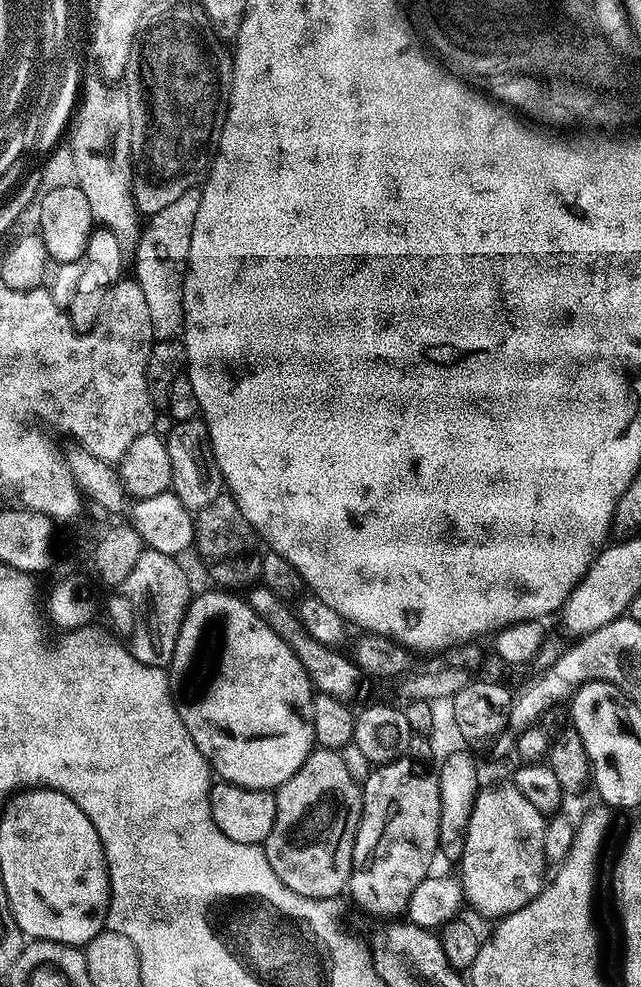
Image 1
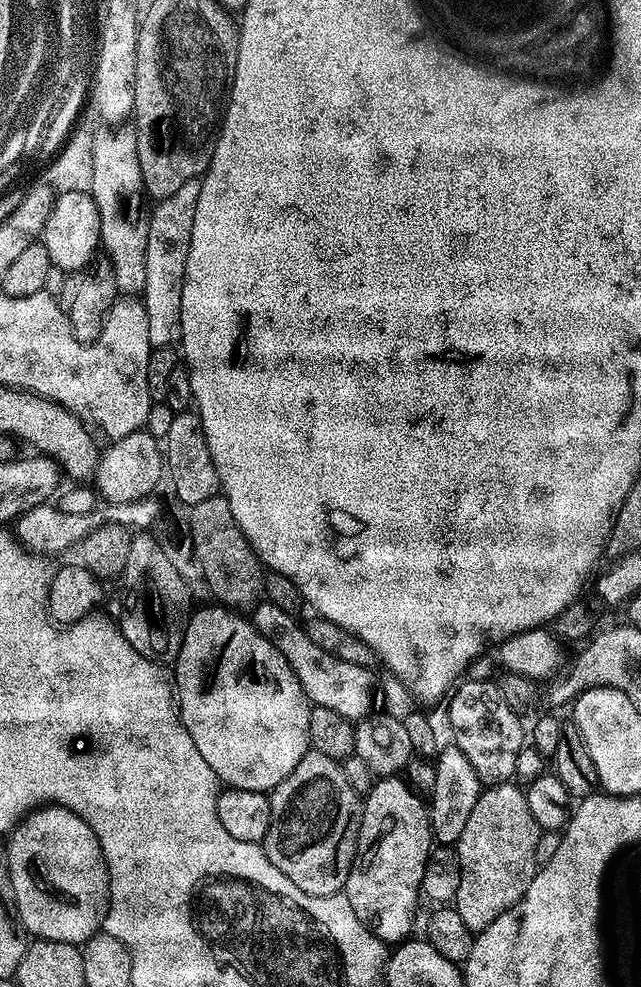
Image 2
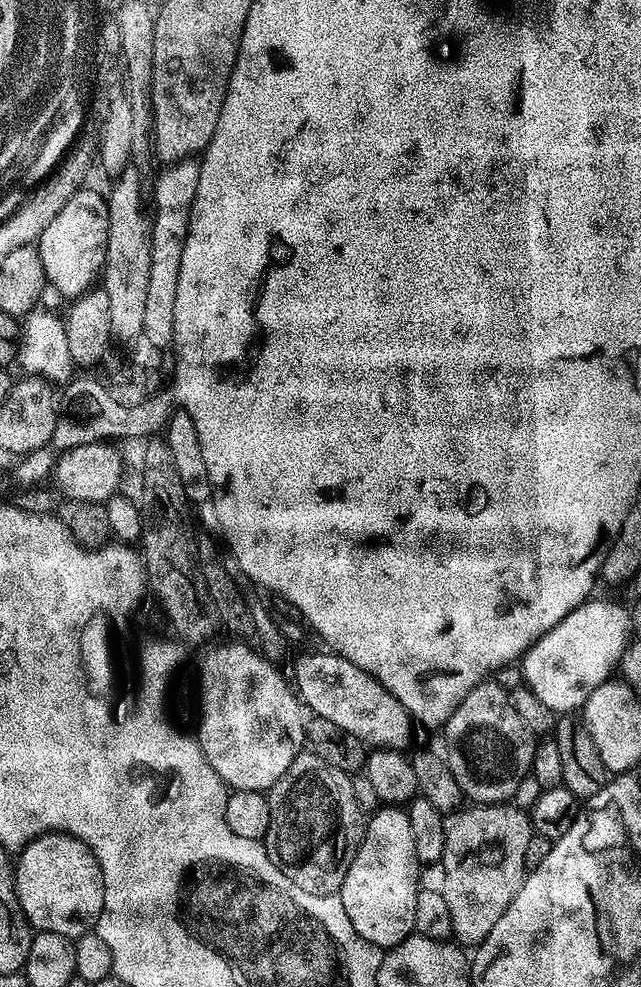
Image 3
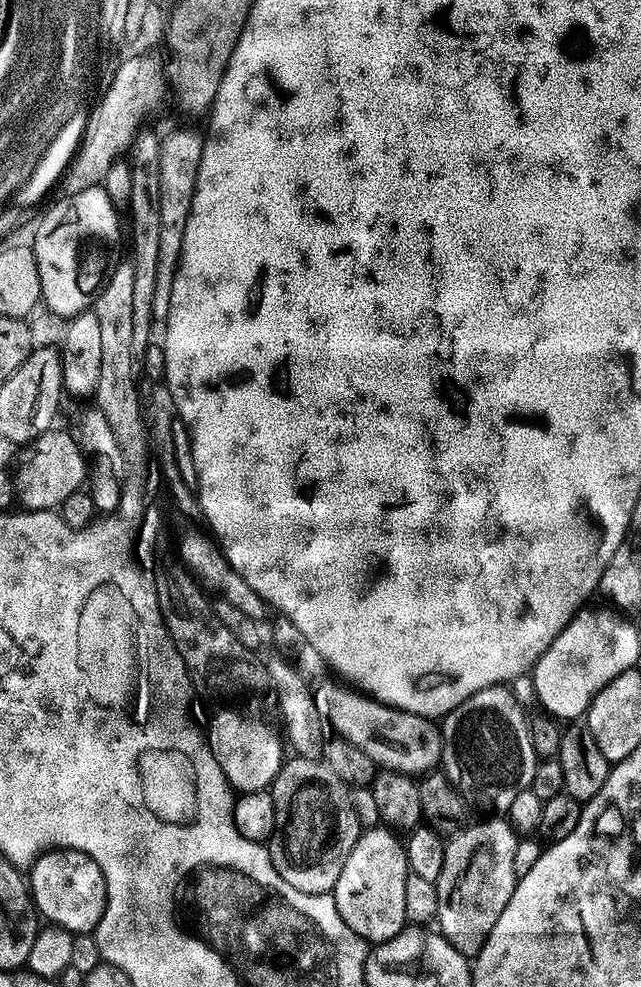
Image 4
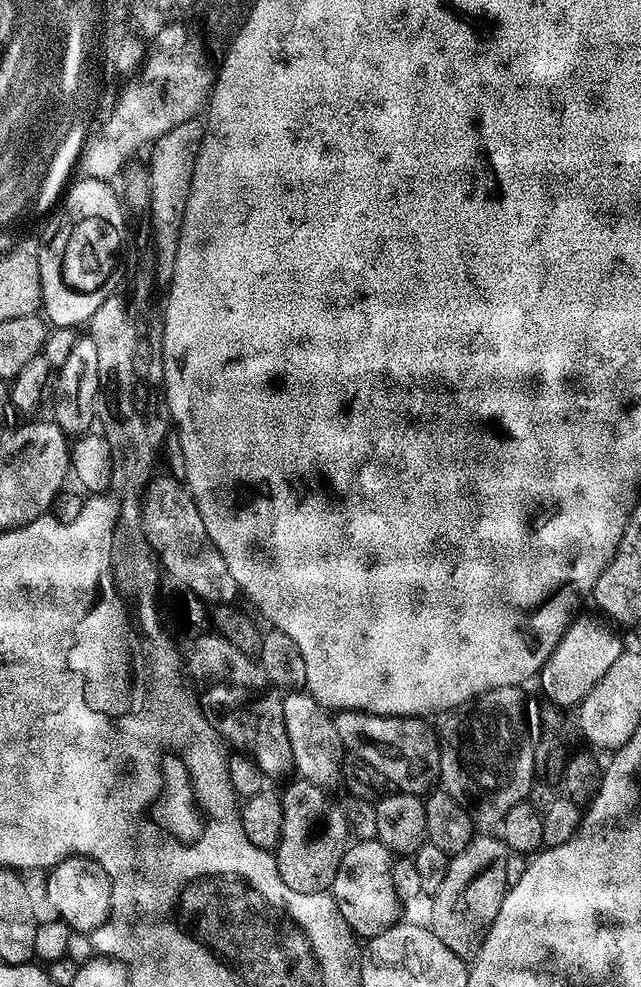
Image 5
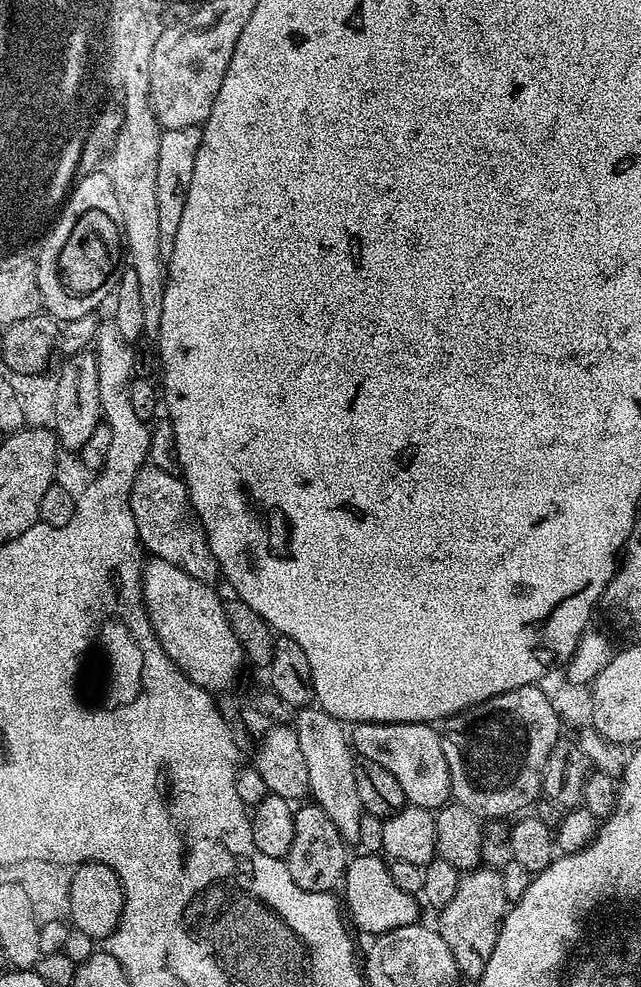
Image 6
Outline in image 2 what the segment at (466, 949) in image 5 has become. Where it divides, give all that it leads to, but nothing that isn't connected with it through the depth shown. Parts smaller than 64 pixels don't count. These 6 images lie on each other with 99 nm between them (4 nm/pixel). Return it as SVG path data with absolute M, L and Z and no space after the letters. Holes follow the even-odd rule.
M512 782L485 787L474 805L474 810L470 811L461 837L454 845L461 870L461 884L454 899L454 907L458 914L462 914L462 922L466 922L466 926L473 934L490 926L494 918L498 918L516 905L538 871L536 851L540 848L542 833L534 822L534 814L530 814L530 806L526 802L524 793L523 787Z

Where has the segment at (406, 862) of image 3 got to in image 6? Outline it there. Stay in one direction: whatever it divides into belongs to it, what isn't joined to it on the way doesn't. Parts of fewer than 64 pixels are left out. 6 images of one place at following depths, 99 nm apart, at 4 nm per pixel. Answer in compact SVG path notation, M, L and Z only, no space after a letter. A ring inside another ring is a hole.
M380 854L353 855L344 872L342 904L352 915L352 920L364 932L372 932L373 937L383 932L398 930L402 926L410 926L421 919L420 908L416 905L417 897L406 890L398 890L394 878L390 878L390 870L385 857Z

